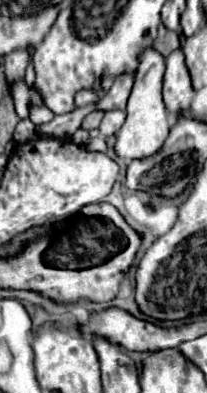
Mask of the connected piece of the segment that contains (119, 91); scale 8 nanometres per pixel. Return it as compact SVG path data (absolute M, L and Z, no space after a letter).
M118 75L114 85L108 89L108 93L98 101L98 109L102 111L110 111L110 109L120 109L124 111L126 109L126 101L128 101L128 95L132 91L132 85L134 85L134 75Z

